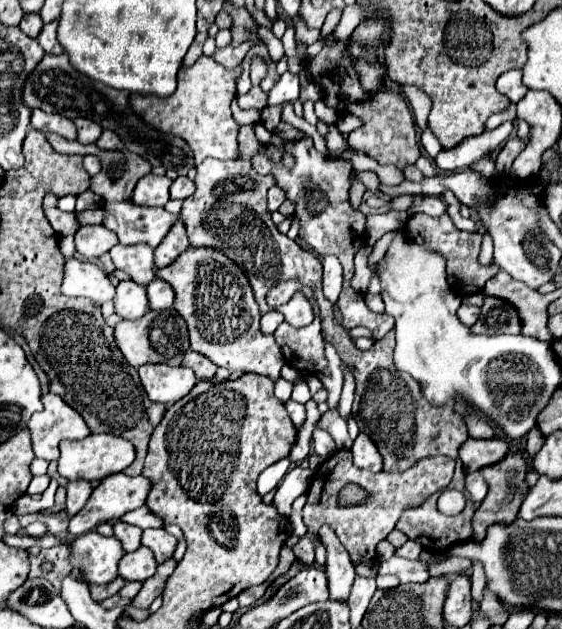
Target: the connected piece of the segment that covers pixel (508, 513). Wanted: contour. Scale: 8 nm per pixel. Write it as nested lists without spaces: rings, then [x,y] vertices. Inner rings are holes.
[[[511,451],[501,463],[495,463],[493,467],[483,467],[479,473],[485,477],[489,483],[489,495],[483,499],[481,507],[473,515],[473,539],[485,539],[487,527],[495,523],[511,525],[517,517],[517,507],[521,505],[523,495],[529,491],[529,485],[525,483],[525,473],[527,473],[527,459],[521,451]]]

